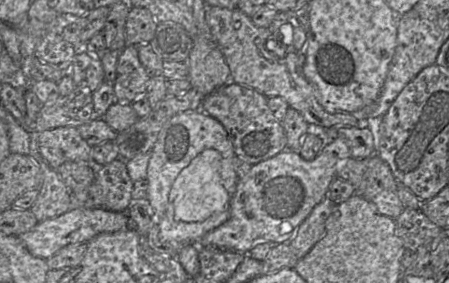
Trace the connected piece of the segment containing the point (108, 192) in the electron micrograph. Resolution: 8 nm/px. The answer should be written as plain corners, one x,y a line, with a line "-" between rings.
117,158
105,165
92,165
94,180
82,192
72,192
70,210
77,208
127,211
132,198
133,184
126,161

